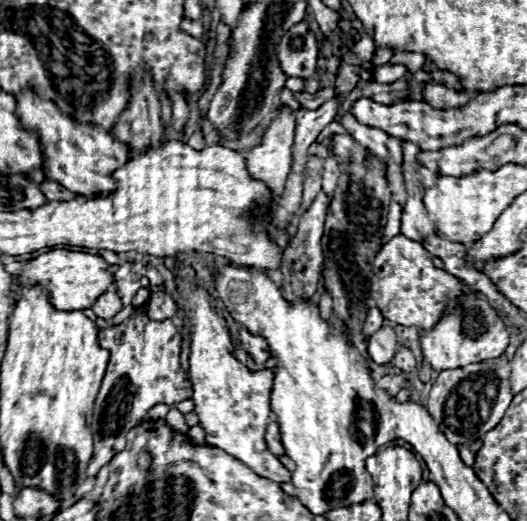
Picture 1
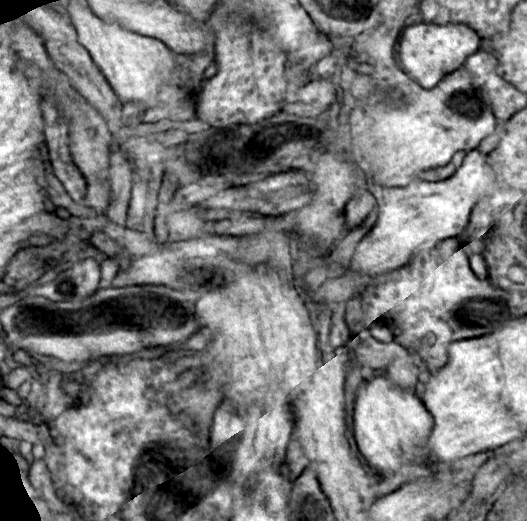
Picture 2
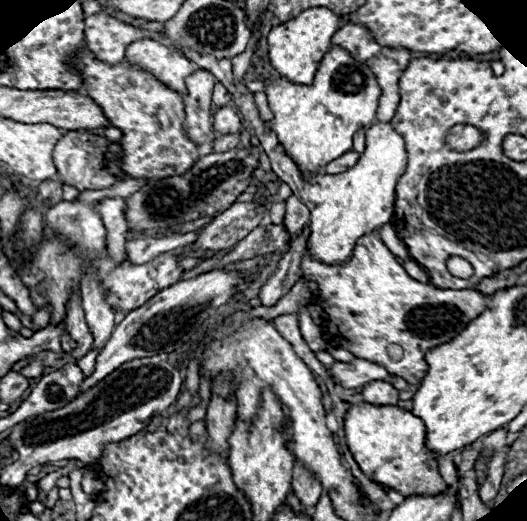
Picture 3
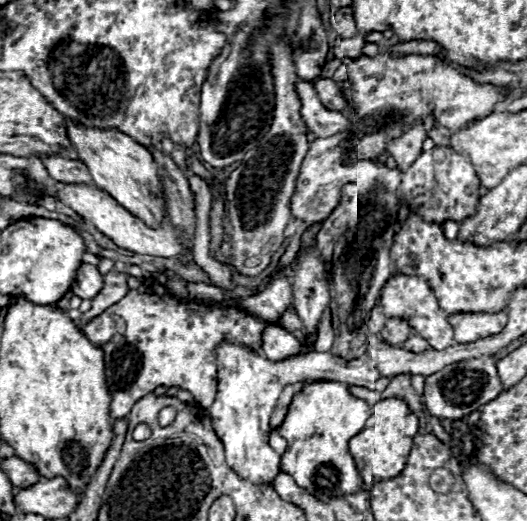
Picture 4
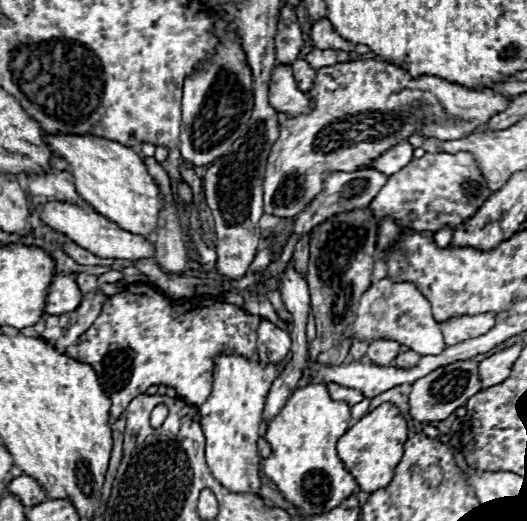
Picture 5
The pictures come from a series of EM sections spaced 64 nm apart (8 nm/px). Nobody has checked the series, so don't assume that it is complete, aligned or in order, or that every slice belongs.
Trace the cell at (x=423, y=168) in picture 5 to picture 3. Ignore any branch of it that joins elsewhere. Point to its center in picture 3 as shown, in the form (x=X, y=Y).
(x=85, y=158)

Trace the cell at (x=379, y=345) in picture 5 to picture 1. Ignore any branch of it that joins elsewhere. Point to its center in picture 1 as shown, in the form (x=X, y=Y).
(x=382, y=347)

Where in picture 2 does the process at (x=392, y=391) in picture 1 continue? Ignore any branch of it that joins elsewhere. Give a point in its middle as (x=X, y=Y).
(x=359, y=86)

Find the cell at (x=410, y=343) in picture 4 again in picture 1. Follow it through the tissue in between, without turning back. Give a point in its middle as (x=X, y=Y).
(x=404, y=359)

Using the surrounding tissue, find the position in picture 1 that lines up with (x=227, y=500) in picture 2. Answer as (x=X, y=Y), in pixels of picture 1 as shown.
(x=34, y=99)

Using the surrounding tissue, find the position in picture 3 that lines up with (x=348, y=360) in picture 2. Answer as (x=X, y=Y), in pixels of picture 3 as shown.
(x=317, y=386)

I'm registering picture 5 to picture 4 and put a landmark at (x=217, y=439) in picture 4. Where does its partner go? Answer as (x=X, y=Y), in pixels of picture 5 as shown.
(x=201, y=437)

